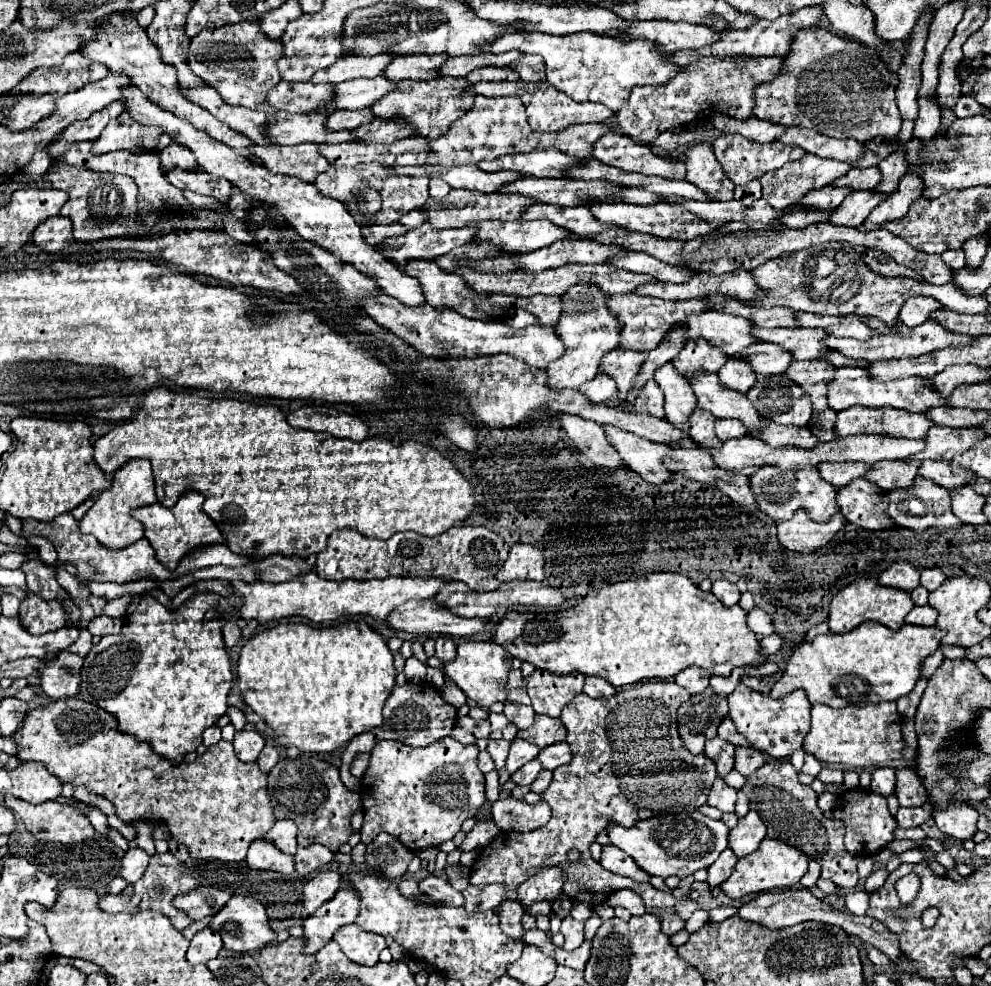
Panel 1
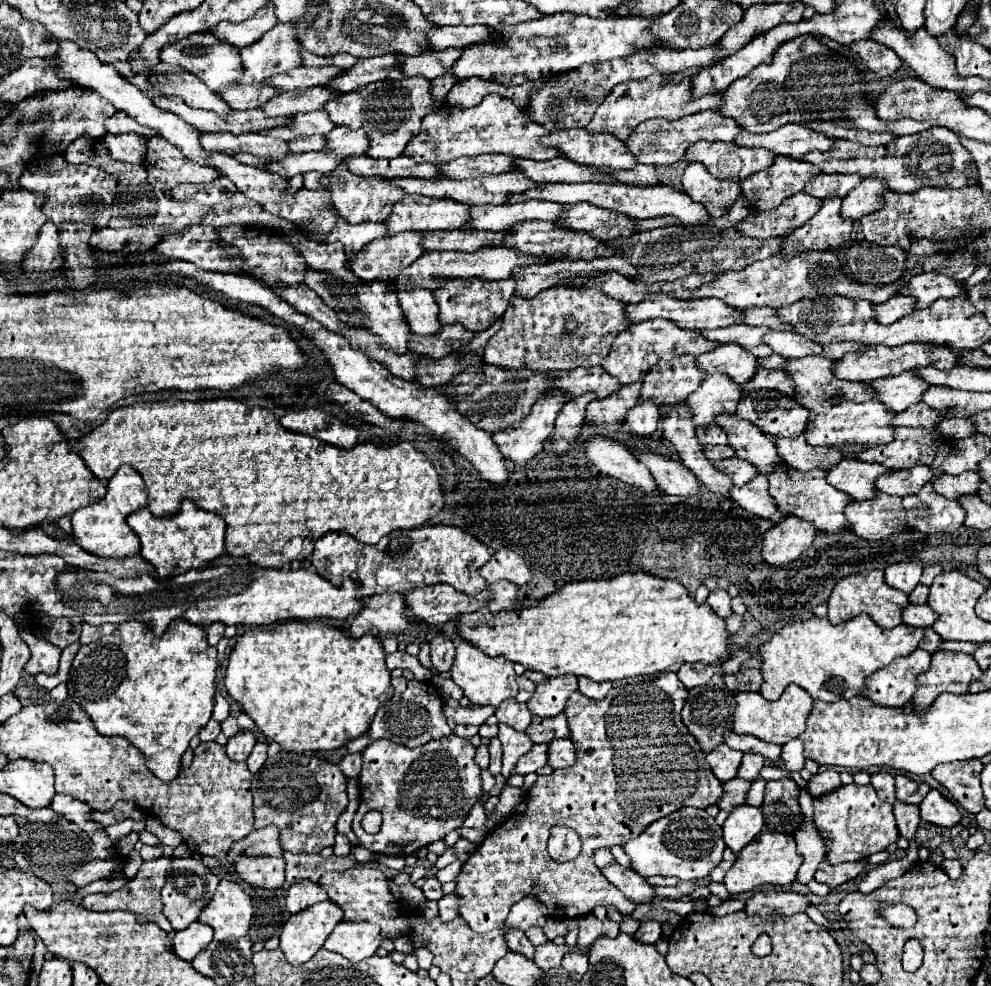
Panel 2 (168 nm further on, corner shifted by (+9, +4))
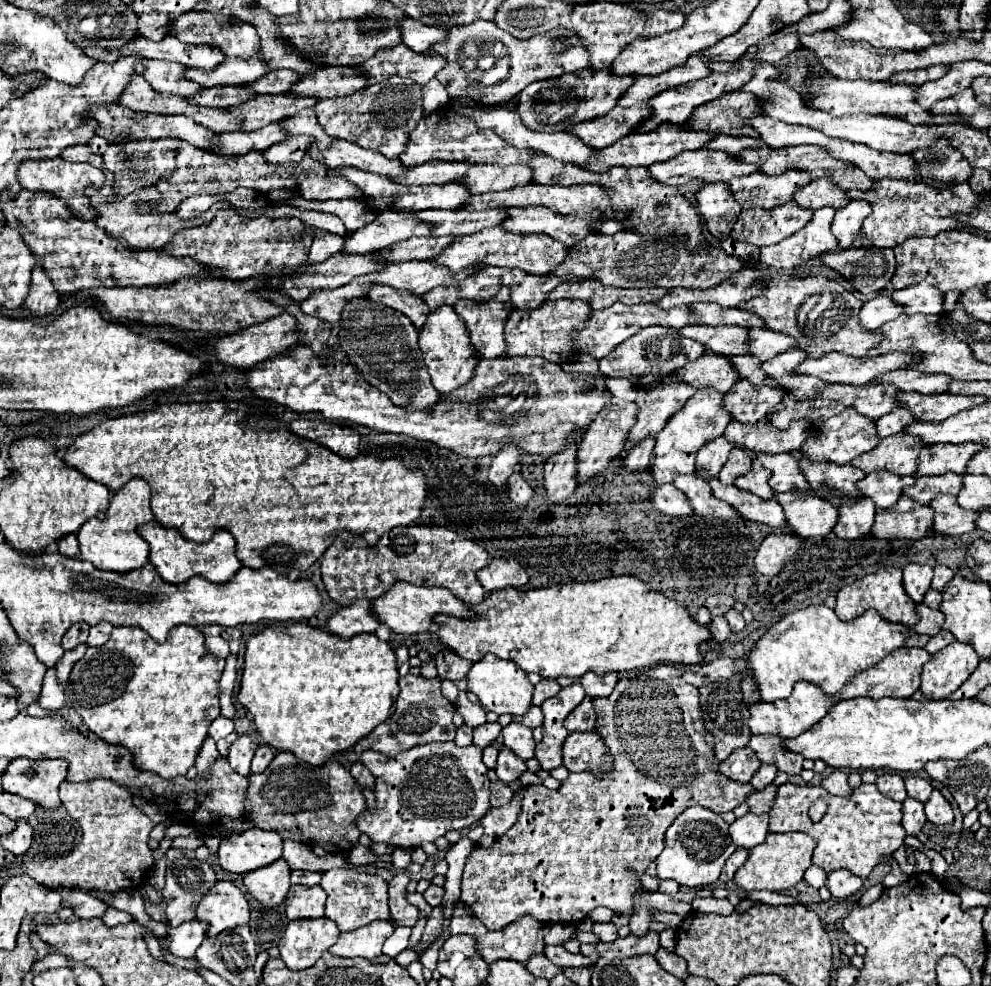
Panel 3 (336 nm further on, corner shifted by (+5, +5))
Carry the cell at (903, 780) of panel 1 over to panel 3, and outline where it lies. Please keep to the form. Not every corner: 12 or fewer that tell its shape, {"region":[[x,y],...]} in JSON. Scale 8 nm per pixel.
{"region":[[919,776],[905,778],[907,796],[927,802],[931,782]]}

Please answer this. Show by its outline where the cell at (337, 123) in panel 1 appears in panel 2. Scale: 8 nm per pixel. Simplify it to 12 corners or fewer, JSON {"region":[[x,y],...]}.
{"region":[[325,109],[291,115],[299,135],[327,135],[335,125]]}

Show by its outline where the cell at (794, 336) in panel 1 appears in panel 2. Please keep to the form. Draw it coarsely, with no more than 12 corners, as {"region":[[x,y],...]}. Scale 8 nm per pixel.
{"region":[[729,325],[703,331],[709,341],[737,343],[755,357],[773,351],[761,341],[765,327]]}

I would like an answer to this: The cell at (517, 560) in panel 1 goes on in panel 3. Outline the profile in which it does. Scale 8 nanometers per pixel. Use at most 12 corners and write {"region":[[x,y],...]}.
{"region":[[493,558],[479,582],[495,592],[509,586],[523,588],[527,572],[517,560]]}

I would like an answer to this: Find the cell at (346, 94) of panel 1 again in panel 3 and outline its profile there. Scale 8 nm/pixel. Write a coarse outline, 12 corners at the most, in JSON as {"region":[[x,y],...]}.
{"region":[[257,96],[237,108],[245,132],[315,108],[309,96]]}

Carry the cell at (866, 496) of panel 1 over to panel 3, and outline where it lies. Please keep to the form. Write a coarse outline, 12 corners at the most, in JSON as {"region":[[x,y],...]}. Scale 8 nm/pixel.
{"region":[[901,496],[877,510],[871,536],[923,538],[933,510]]}

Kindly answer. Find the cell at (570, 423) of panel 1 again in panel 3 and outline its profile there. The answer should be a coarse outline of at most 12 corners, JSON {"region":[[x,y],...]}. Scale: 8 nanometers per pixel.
{"region":[[673,484],[649,494],[653,508],[669,516],[691,516],[693,508]]}

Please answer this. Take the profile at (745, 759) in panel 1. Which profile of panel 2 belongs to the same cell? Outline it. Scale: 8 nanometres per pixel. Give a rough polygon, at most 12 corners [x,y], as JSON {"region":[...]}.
{"region":[[747,753],[739,767],[739,777],[755,781],[765,757]]}

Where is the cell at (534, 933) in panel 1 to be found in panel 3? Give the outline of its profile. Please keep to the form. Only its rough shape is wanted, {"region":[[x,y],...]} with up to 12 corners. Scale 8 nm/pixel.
{"region":[[659,934],[625,936],[597,942],[601,958],[655,954]]}

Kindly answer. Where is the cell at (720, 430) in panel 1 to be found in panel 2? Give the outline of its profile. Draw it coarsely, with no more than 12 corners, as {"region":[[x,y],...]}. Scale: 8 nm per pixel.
{"region":[[697,427],[703,445],[725,445],[727,435],[721,427]]}

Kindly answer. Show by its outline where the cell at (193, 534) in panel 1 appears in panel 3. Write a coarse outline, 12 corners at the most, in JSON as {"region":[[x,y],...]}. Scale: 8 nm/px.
{"region":[[157,520],[137,534],[171,584],[231,580],[243,566],[229,530],[185,540]]}

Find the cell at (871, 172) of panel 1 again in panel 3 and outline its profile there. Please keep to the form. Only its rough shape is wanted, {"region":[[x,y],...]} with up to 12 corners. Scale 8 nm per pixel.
{"region":[[829,176],[811,180],[795,202],[817,210],[843,208],[847,192]]}

